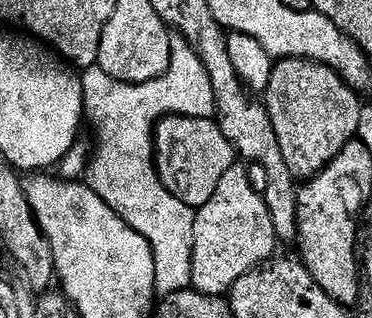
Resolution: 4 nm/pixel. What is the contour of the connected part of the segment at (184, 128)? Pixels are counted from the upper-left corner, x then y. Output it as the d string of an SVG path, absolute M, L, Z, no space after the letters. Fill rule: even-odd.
M166 116L155 127L155 169L161 183L175 192L183 204L199 210L214 194L222 174L234 167L238 153L215 119L194 116Z

